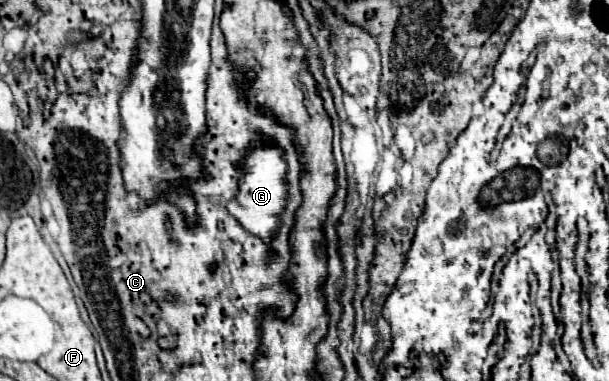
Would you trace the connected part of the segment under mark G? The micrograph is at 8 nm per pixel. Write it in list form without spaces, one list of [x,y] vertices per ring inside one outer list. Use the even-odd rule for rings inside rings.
[[[255,144],[245,160],[245,176],[239,184],[239,194],[229,202],[229,212],[245,226],[247,232],[261,236],[265,242],[271,240],[271,236],[277,232],[279,226],[279,214],[285,206],[287,186],[285,186],[285,170],[287,164],[281,158],[281,150],[277,148],[261,148],[261,144]]]

